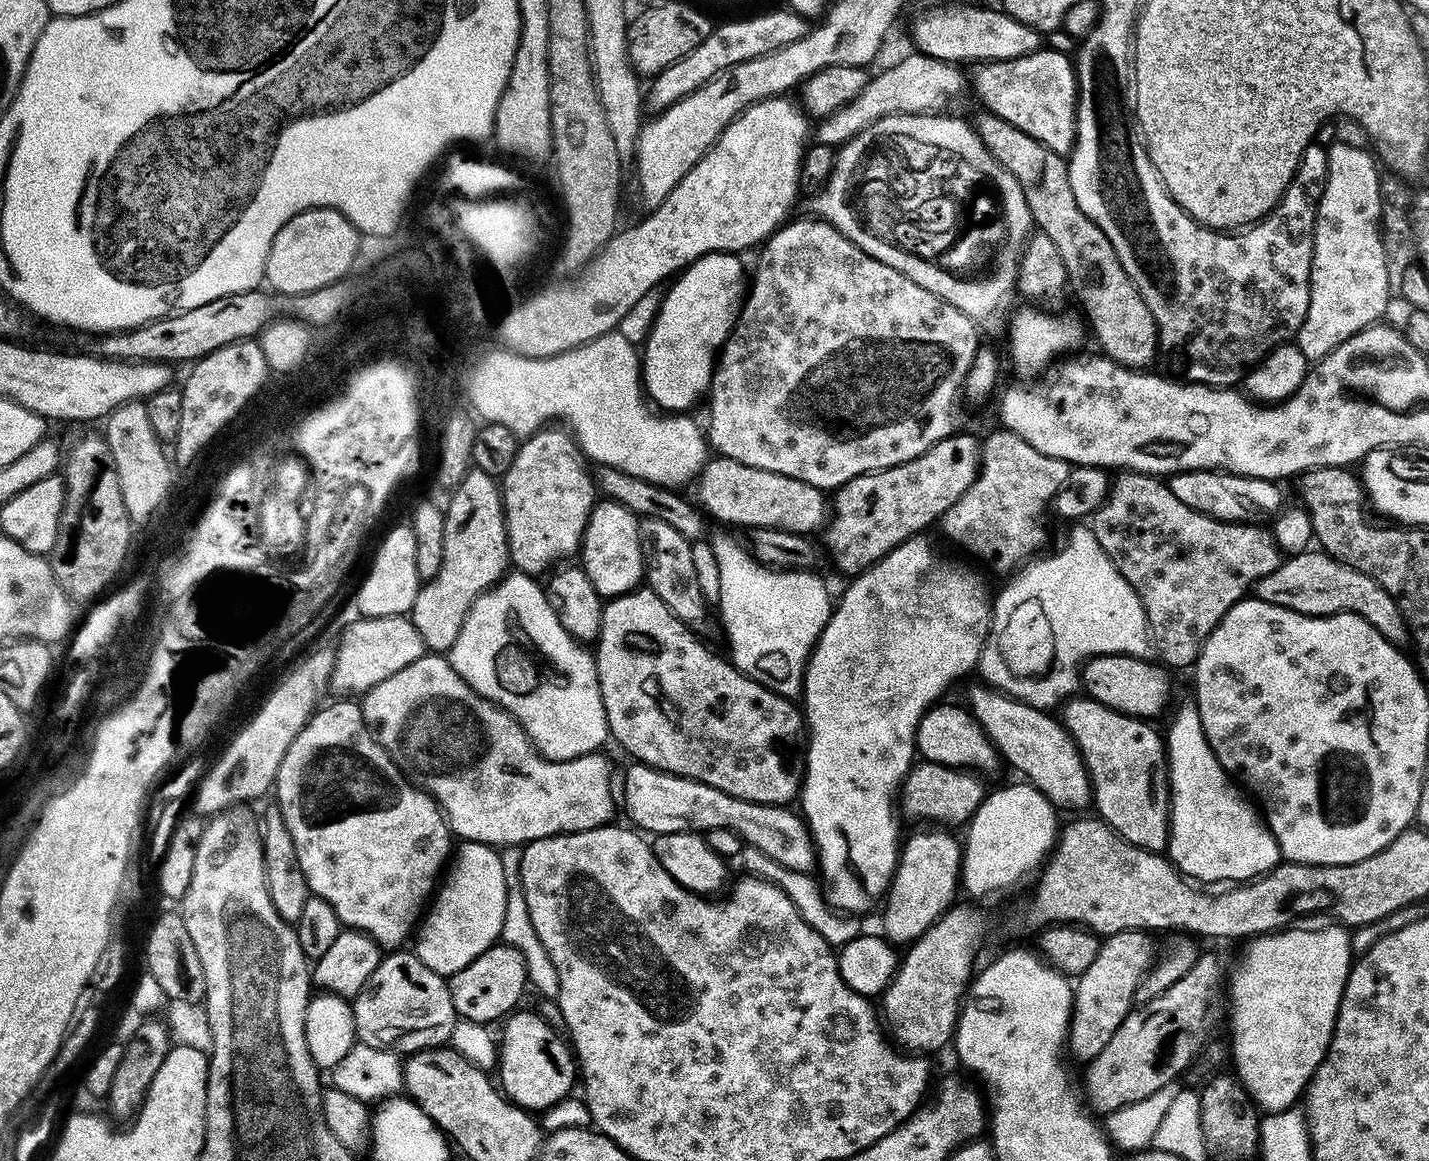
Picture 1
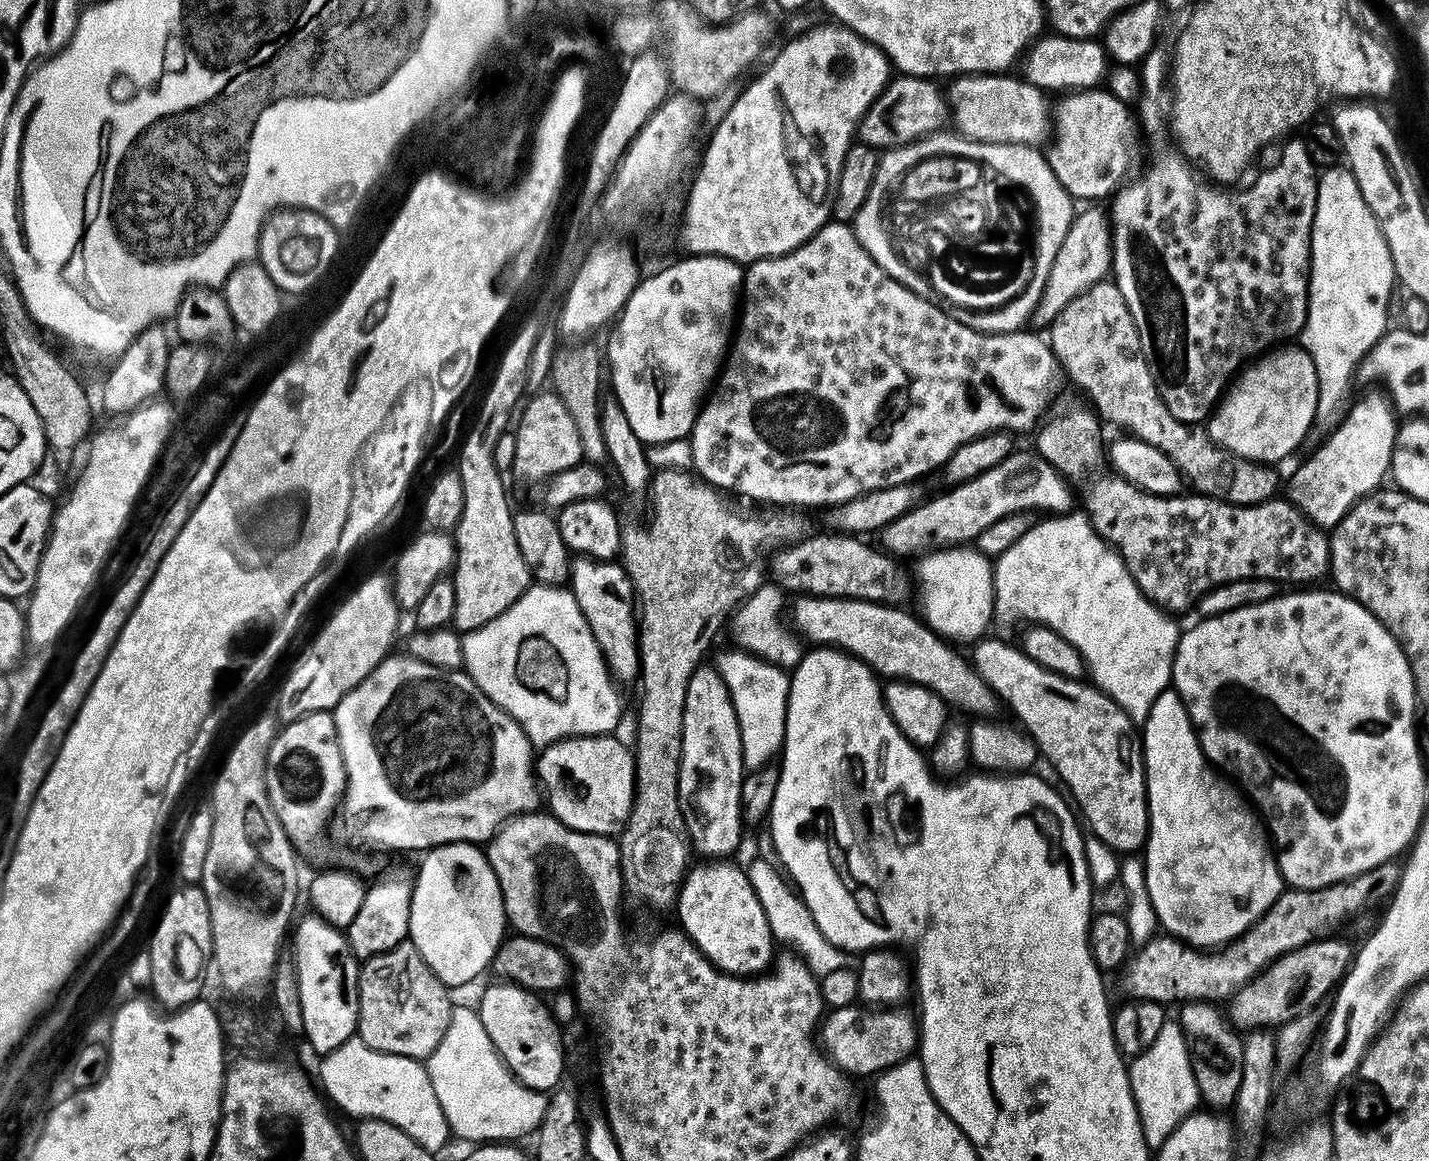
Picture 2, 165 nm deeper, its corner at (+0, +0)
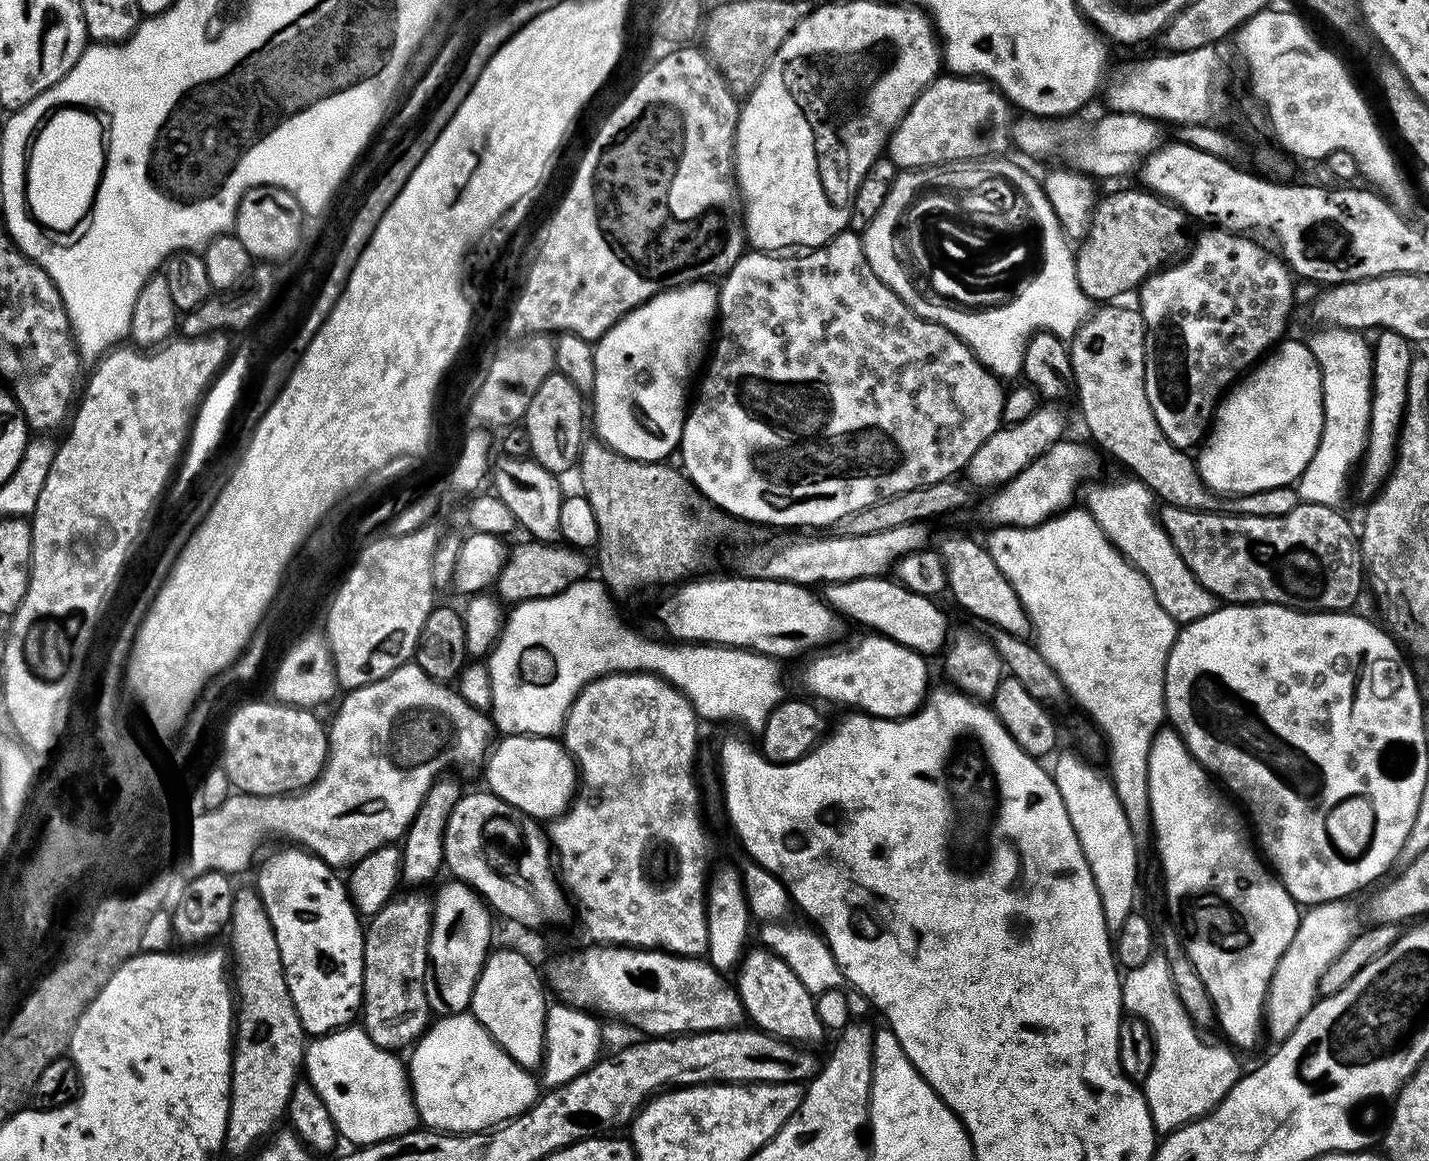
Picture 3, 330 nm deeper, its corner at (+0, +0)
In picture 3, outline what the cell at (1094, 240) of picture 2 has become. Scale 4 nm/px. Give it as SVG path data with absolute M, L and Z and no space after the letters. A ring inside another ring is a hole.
M1136 188L1101 195L1080 248L1075 249L1077 284L1093 302L1112 302L1131 288L1139 289L1152 273L1185 251L1185 213L1156 193Z

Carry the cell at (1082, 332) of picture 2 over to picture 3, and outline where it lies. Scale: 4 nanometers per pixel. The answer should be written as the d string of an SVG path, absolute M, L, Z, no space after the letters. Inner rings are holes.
M1112 302L1107 306L1100 306L1092 312L1084 323L1081 324L1068 344L1068 353L1070 354L1070 362L1072 363L1072 379L1074 381L1074 396L1075 399L1080 399L1080 412L1084 415L1084 424L1088 427L1088 432L1117 460L1120 464L1125 464L1129 468L1131 475L1137 480L1141 480L1149 490L1152 491L1153 496L1157 501L1163 502L1165 505L1173 508L1189 508L1195 512L1218 512L1223 509L1225 513L1235 514L1237 516L1281 516L1282 514L1290 514L1290 510L1294 510L1294 506L1298 503L1298 497L1295 487L1291 484L1286 486L1274 486L1270 490L1258 490L1254 494L1246 494L1245 496L1233 496L1225 499L1225 497L1210 491L1205 486L1200 477L1200 473L1196 471L1195 459L1185 449L1174 446L1170 442L1170 438L1166 438L1166 434L1162 434L1162 426L1158 426L1158 418L1154 418L1154 410L1150 410L1150 398L1146 398L1146 382L1144 375L1146 374L1146 346L1144 345L1144 319L1140 317L1139 311L1135 307L1119 308L1119 303Z

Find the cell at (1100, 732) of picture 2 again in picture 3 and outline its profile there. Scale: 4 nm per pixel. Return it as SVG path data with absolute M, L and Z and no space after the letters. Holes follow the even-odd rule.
M887 575L863 576L823 585L822 598L845 621L853 620L854 623L861 624L864 630L885 636L915 652L939 653L949 643L948 616L936 605L937 601L933 597L910 590L899 580Z

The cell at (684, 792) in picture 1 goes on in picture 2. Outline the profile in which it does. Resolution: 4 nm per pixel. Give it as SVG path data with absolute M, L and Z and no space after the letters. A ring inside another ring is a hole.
M612 734L602 736L574 736L549 744L539 753L534 771L539 787L546 797L546 808L567 828L579 832L593 832L599 836L619 833L628 822L632 812L632 802L636 798L636 762L633 753Z

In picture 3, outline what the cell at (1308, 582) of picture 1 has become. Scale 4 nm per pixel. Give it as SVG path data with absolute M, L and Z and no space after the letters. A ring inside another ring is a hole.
M1127 479L1116 480L1113 484L1093 483L1091 485L1093 488L1088 492L1086 511L1096 519L1096 524L1104 532L1106 539L1144 575L1146 582L1150 582L1150 590L1154 590L1154 598L1158 598L1158 606L1162 606L1162 610L1170 614L1170 618L1177 626L1193 624L1198 622L1198 618L1206 618L1214 614L1218 607L1217 598L1214 594L1210 594L1210 590L1206 590L1206 586L1202 586L1202 582L1198 582L1198 578L1194 578L1190 566L1182 562L1174 542L1166 534L1166 530L1161 526L1157 513L1154 511L1158 504L1156 497L1141 480Z

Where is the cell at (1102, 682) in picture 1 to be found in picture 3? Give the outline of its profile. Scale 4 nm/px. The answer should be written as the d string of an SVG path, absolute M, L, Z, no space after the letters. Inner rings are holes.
M948 536L938 545L940 557L946 561L948 570L947 591L972 615L976 620L994 622L1015 636L1027 637L1030 632L1028 612L1022 606L1014 586L998 570L998 562L988 552L983 543L971 540L968 536Z

